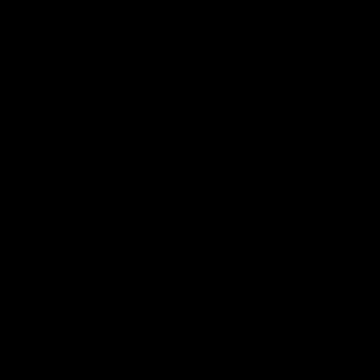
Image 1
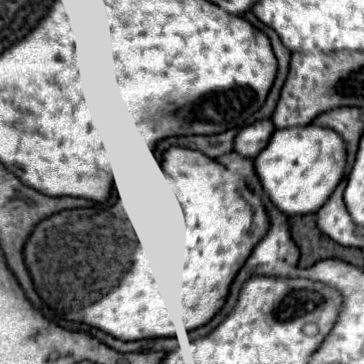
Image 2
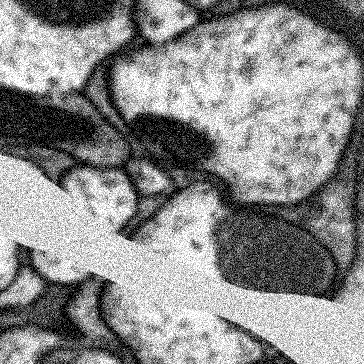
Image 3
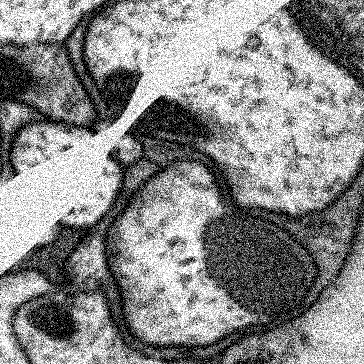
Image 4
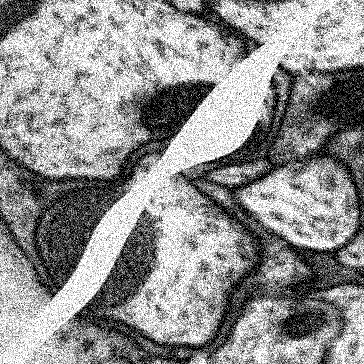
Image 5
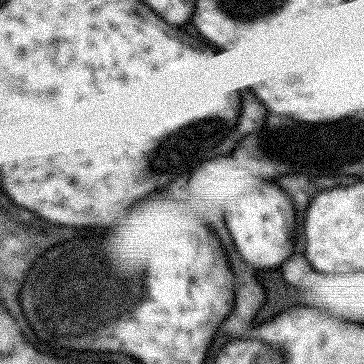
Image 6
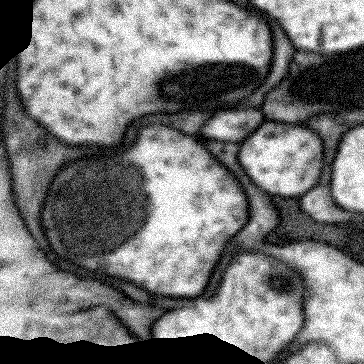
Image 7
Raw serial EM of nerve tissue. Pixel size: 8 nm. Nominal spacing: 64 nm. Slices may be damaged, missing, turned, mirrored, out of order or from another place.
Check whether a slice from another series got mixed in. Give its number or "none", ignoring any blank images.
none

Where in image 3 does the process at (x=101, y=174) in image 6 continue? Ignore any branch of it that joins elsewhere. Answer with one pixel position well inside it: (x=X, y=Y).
(x=241, y=99)

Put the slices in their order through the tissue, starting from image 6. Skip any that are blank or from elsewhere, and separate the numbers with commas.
6, 7, 3, 5, 4, 2

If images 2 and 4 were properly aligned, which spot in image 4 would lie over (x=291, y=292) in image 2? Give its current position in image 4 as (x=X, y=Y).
(x=53, y=304)

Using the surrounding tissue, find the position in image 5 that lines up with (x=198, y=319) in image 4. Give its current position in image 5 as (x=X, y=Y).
(x=168, y=316)

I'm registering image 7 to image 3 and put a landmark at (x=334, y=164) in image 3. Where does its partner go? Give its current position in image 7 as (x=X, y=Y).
(x=31, y=105)

